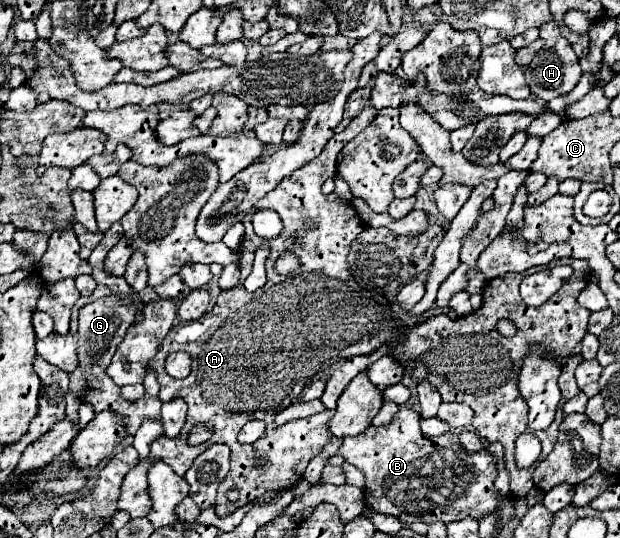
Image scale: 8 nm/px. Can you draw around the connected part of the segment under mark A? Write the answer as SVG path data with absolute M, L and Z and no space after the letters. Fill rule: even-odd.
M367 102L361 114L353 118L341 134L333 134L319 158L311 160L299 172L285 178L275 190L271 190L249 210L249 214L243 218L245 238L241 240L243 250L239 258L239 284L229 290L221 290L213 310L203 314L199 320L179 322L177 326L173 326L161 342L157 354L149 360L149 368L157 374L157 380L161 384L161 402L183 398L189 406L189 428L181 430L179 440L171 440L164 435L156 440L151 446L151 460L163 460L179 476L183 476L193 460L211 444L227 444L231 448L231 470L225 476L223 484L235 484L239 490L239 500L231 502L227 498L227 488L219 486L215 504L215 512L219 516L235 512L239 506L255 500L267 490L291 488L293 482L301 480L309 460L317 456L331 438L327 422L334 416L335 410L325 409L282 426L275 426L275 416L297 398L297 392L301 392L307 380L311 380L319 370L325 370L345 358L371 354L381 346L387 346L391 350L389 354L397 362L405 364L409 360L409 374L415 382L427 380L441 392L445 402L463 402L471 406L471 410L475 412L473 426L477 434L487 442L503 444L505 468L511 478L513 496L527 496L527 492L535 488L531 478L533 468L553 450L559 424L565 416L562 407L579 392L573 372L583 358L579 358L579 354L571 354L587 334L587 320L591 314L577 302L577 294L589 284L591 278L591 268L585 260L567 260L567 264L571 264L573 268L573 276L569 280L575 282L565 284L539 308L527 308L519 296L519 284L525 274L507 272L487 282L483 290L483 306L471 316L451 320L445 312L441 312L409 328L397 326L399 318L393 314L393 306L383 294L363 290L355 282L347 264L347 254L351 240L355 240L355 236L363 230L363 222L353 206L349 206L345 200L323 196L321 187L327 178L335 176L335 158L339 150L361 130L365 130L375 116L377 110L371 102ZM263 208L275 210L285 224L283 232L273 240L255 236L251 226L253 214ZM307 218L313 218L317 222L313 230L303 228L303 220ZM263 244L269 244L271 248L271 254L265 262L267 284L255 292L247 292L243 280L253 268L255 250ZM283 248L291 248L297 252L301 260L301 268L297 274L279 276L273 270L273 262ZM497 318L515 322L517 334L513 338L503 338L495 330ZM535 344L547 350L551 360L569 356L569 362L563 366L563 372L559 376L563 398L559 403L555 422L543 431L531 431L527 428L527 402L517 388L523 358ZM179 350L191 354L193 360L191 374L183 380L171 378L163 368L165 358L171 352ZM251 418L263 420L267 424L267 430L257 442L239 444L239 428L243 428L245 420ZM197 424L205 424L207 428L211 428L213 436L201 446L189 446L187 436ZM525 432L536 434L541 440L542 452L533 468L517 470L513 460L513 444L515 438ZM259 456L267 460L263 468L255 468L255 458Z

